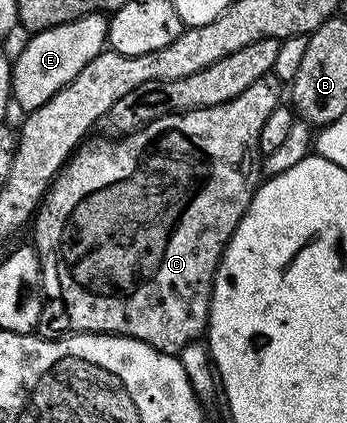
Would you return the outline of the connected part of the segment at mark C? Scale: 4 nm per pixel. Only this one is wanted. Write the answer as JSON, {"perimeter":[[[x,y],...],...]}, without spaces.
{"perimeter":[[[274,72],[261,76],[261,80],[256,80],[255,83],[249,84],[249,88],[245,88],[245,92],[241,92],[241,96],[233,96],[233,100],[225,100],[225,104],[213,104],[213,108],[197,108],[189,112],[181,112],[180,114],[166,114],[152,122],[146,122],[144,126],[140,126],[132,134],[124,134],[118,140],[107,140],[111,142],[99,142],[96,146],[87,146],[88,144],[80,145],[79,149],[71,155],[66,166],[59,171],[56,179],[51,184],[51,189],[47,191],[43,205],[39,207],[33,218],[33,227],[35,226],[35,239],[33,245],[36,252],[39,254],[39,263],[43,269],[43,315],[39,321],[40,327],[48,335],[63,336],[68,332],[72,334],[120,334],[126,338],[136,338],[145,344],[149,344],[153,348],[157,348],[166,354],[178,355],[181,348],[185,348],[185,344],[190,342],[200,341],[204,337],[207,329],[207,318],[211,314],[211,289],[215,283],[215,273],[219,267],[219,261],[223,258],[223,249],[227,247],[227,241],[233,236],[233,232],[239,227],[239,221],[245,216],[245,212],[249,208],[249,204],[253,200],[255,191],[261,185],[261,155],[259,152],[259,137],[261,136],[261,128],[265,124],[265,120],[269,120],[269,112],[273,112],[273,108],[281,105],[281,97],[285,94],[284,83],[280,82]]]}

